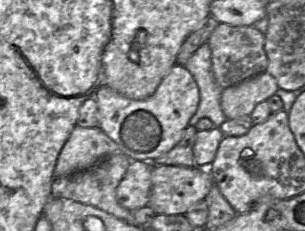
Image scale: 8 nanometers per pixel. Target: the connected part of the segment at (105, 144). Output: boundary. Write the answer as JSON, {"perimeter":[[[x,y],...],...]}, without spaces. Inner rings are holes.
{"perimeter":[[[76,125],[58,155],[54,177],[87,170],[116,152],[118,145],[102,129]]]}

